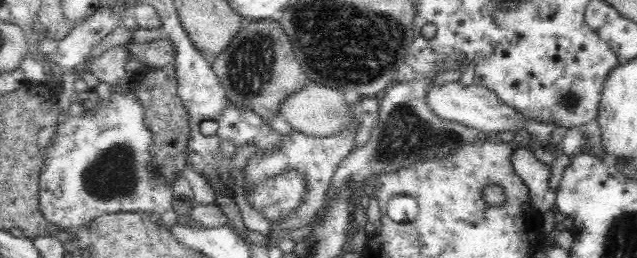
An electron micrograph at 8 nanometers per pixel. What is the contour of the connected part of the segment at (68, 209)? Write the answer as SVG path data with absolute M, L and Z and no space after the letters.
M99 82L94 88L100 103L82 115L69 115L56 121L56 134L53 135L48 146L42 151L44 166L40 173L40 189L38 189L38 203L40 213L46 221L54 223L58 229L68 229L75 232L79 227L88 225L96 217L109 213L168 213L170 223L172 219L173 187L168 181L153 176L153 169L149 169L149 146L153 141L153 134L145 125L145 112L134 96L124 96L125 88L118 89L114 94L111 84Z

